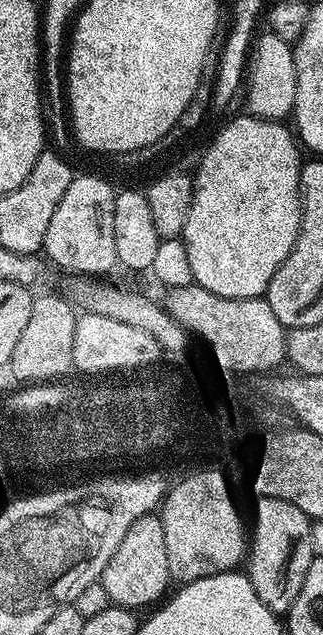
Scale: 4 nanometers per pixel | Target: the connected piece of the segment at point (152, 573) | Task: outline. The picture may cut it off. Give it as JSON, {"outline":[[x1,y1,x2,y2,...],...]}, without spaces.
{"outline":[[153,514,140,517,128,533,124,533,124,541,120,541,120,549,112,553,100,582,111,604,116,607,139,609,149,603,157,604,167,594,166,583,169,584,171,578,164,553,164,535,161,522]]}

